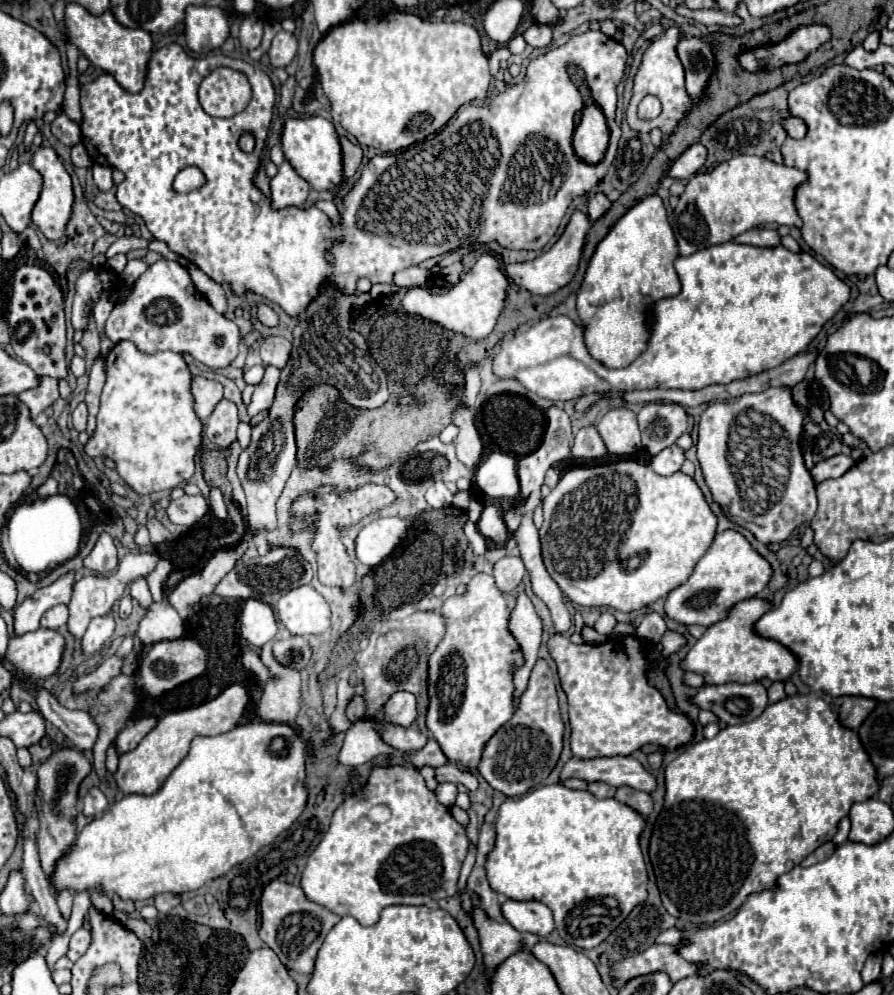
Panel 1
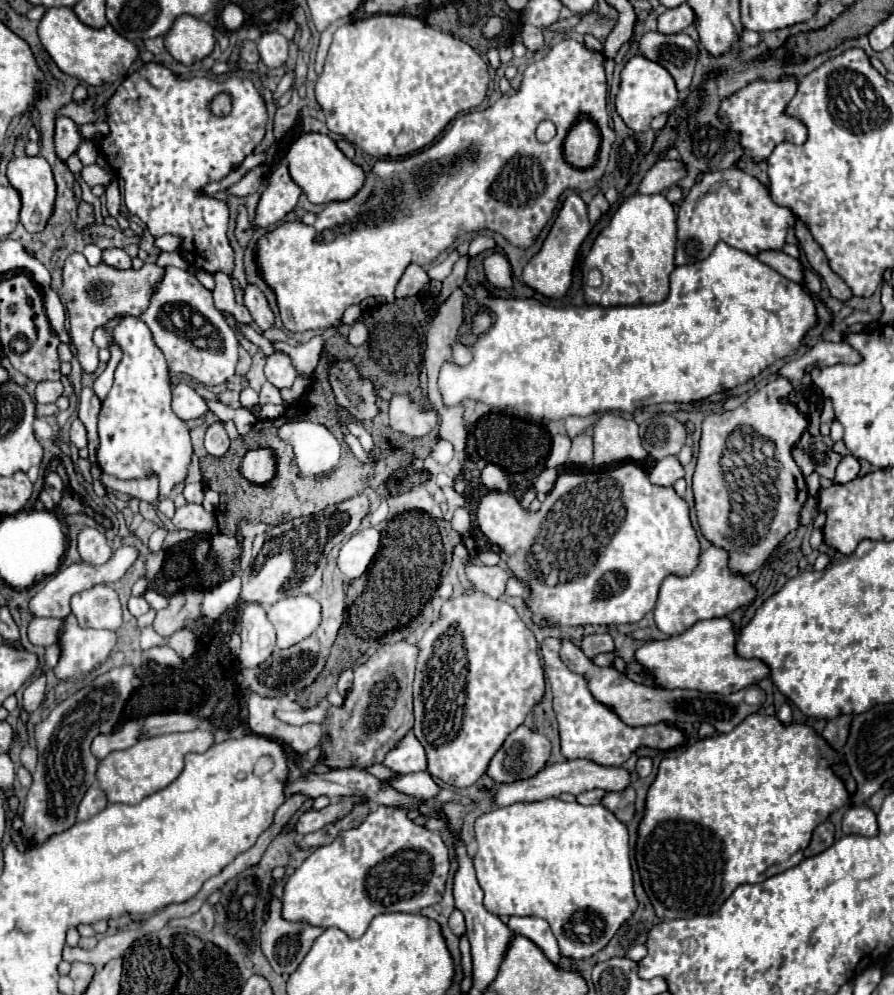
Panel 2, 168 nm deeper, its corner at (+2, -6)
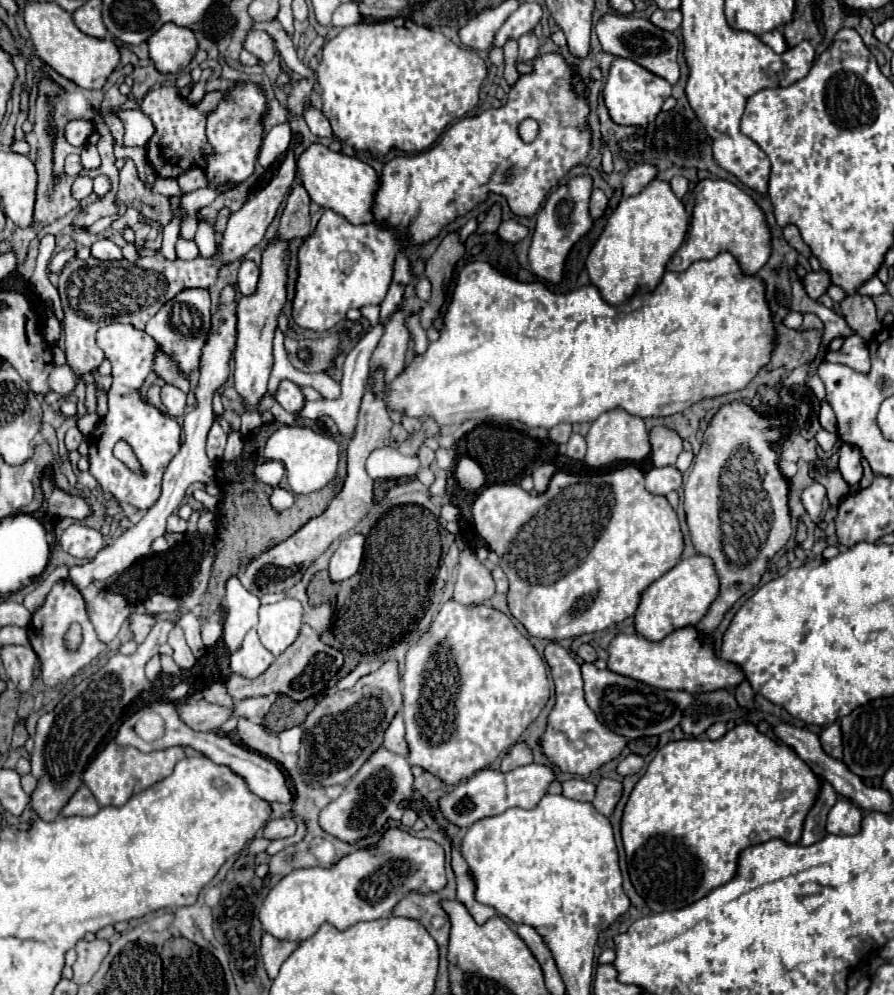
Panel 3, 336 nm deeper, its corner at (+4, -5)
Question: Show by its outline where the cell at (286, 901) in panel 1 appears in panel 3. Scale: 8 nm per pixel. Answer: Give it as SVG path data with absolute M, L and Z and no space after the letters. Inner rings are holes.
M270 933L262 935L262 959L266 965L266 971L270 979L276 977L280 971L280 965L292 955L292 951L300 945L300 941L276 941Z

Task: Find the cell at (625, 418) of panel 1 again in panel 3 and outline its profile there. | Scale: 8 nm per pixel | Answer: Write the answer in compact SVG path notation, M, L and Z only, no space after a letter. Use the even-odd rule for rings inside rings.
M620 409L600 415L590 425L586 439L588 439L588 453L586 453L584 461L590 467L606 467L614 461L642 461L650 453L648 431L644 427L644 421L640 417L632 417Z

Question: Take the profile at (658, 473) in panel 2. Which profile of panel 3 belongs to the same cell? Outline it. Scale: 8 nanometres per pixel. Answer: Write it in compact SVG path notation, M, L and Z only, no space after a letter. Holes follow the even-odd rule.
M674 465L656 467L646 473L646 489L656 495L668 495L674 489L680 489L682 473Z

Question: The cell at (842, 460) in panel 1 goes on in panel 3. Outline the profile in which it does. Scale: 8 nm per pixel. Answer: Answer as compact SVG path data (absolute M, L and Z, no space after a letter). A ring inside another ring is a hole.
M844 443L844 445L840 447L838 455L840 455L840 465L838 465L838 469L840 469L840 473L842 473L844 481L846 481L850 487L858 485L858 481L862 479L860 451L858 451L854 445Z

